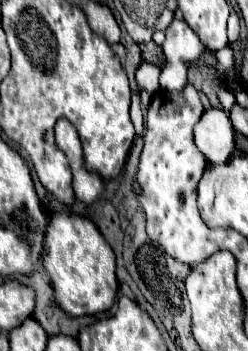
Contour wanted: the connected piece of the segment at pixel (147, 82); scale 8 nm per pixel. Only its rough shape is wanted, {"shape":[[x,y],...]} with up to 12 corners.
{"shape":[[142,60],[136,68],[138,88],[160,90],[160,68]]}

